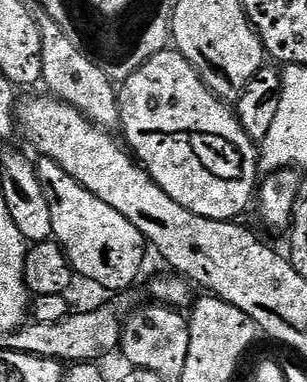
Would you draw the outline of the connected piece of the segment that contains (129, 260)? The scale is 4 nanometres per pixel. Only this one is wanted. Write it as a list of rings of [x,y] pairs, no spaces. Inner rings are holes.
[[[41,157],[36,162],[36,175],[50,204],[55,241],[67,254],[75,273],[98,281],[111,292],[124,292],[127,286],[134,285],[144,266],[146,240],[142,232],[138,232],[122,212],[114,212],[110,204],[102,204],[94,192],[78,184],[78,180],[54,160]]]

